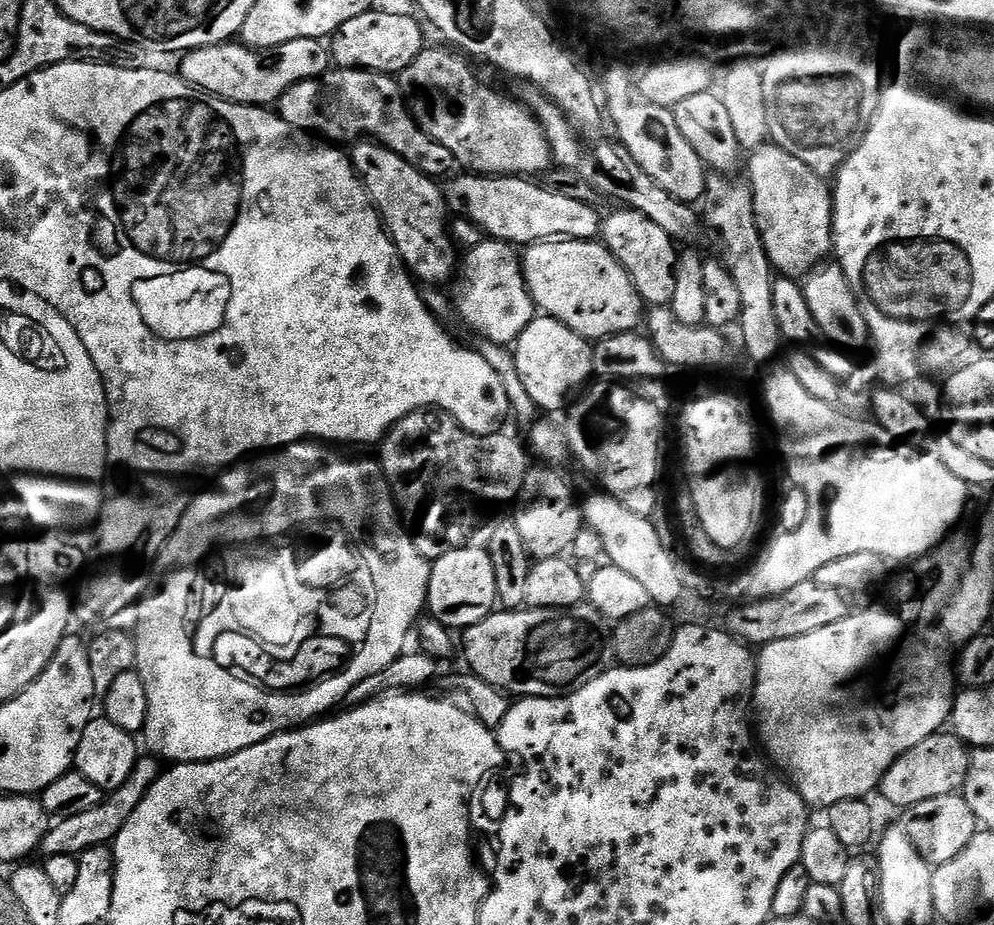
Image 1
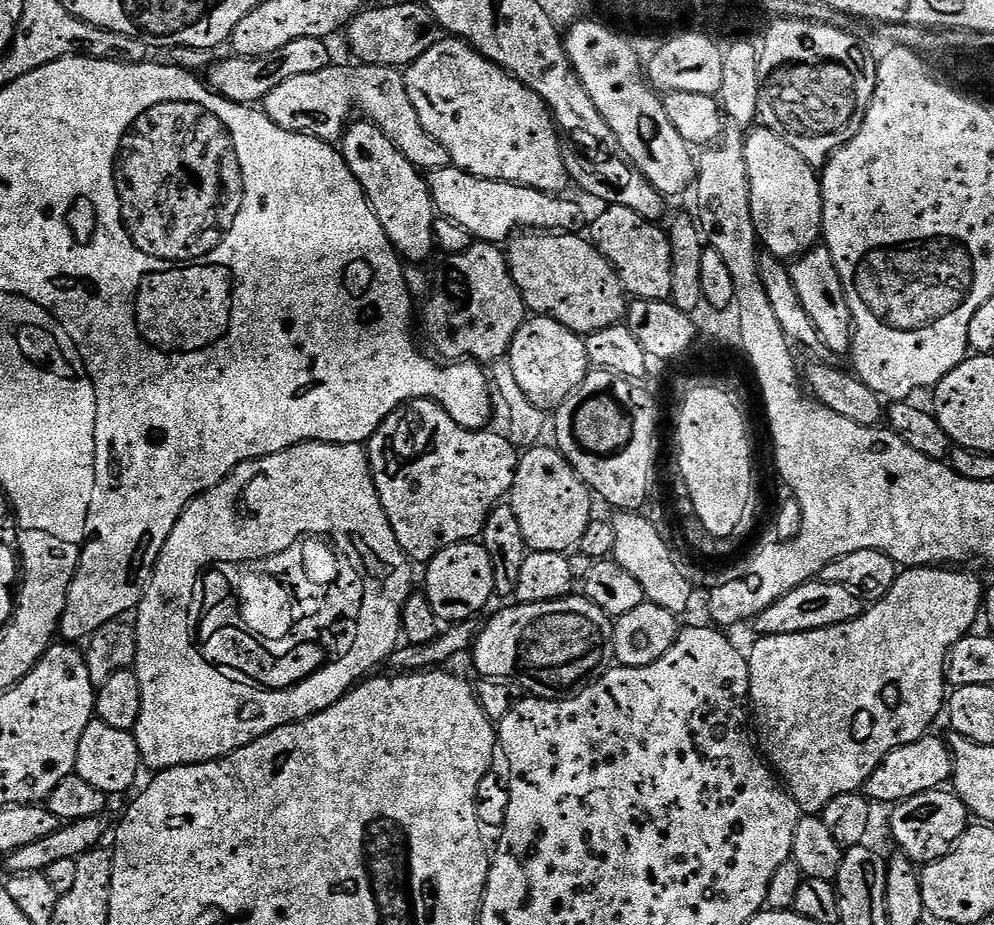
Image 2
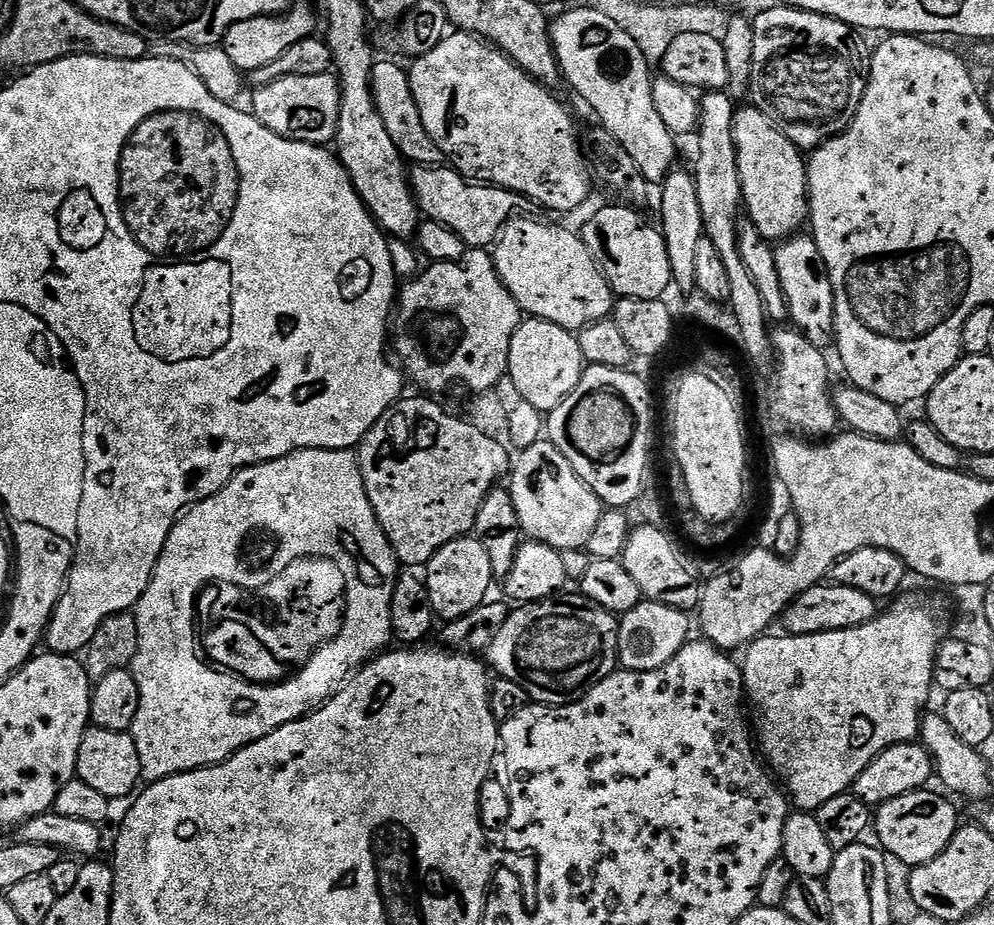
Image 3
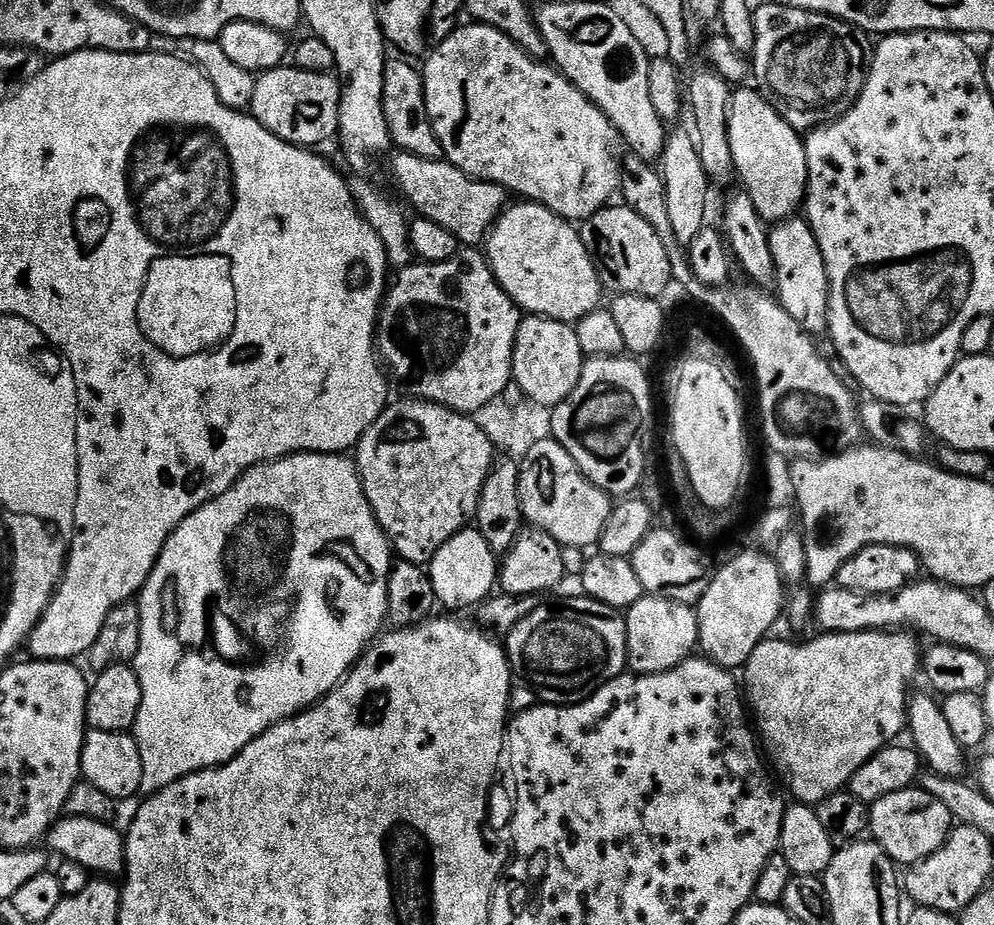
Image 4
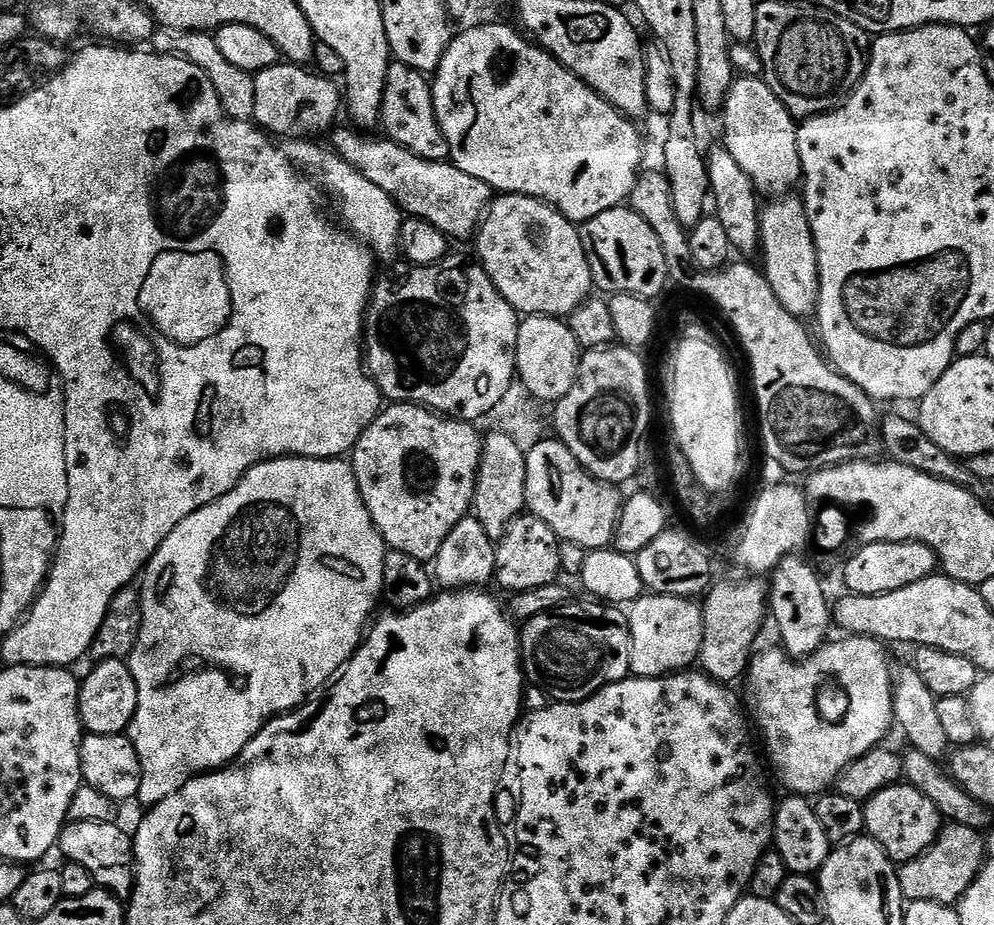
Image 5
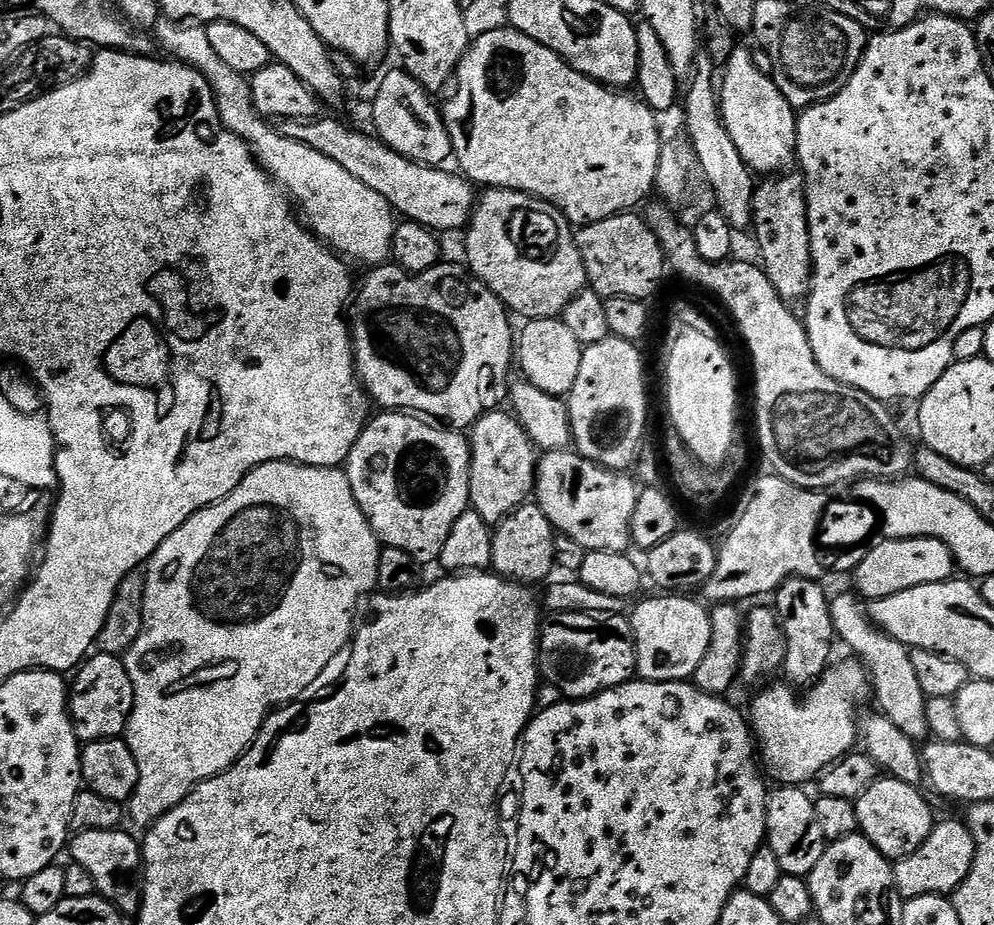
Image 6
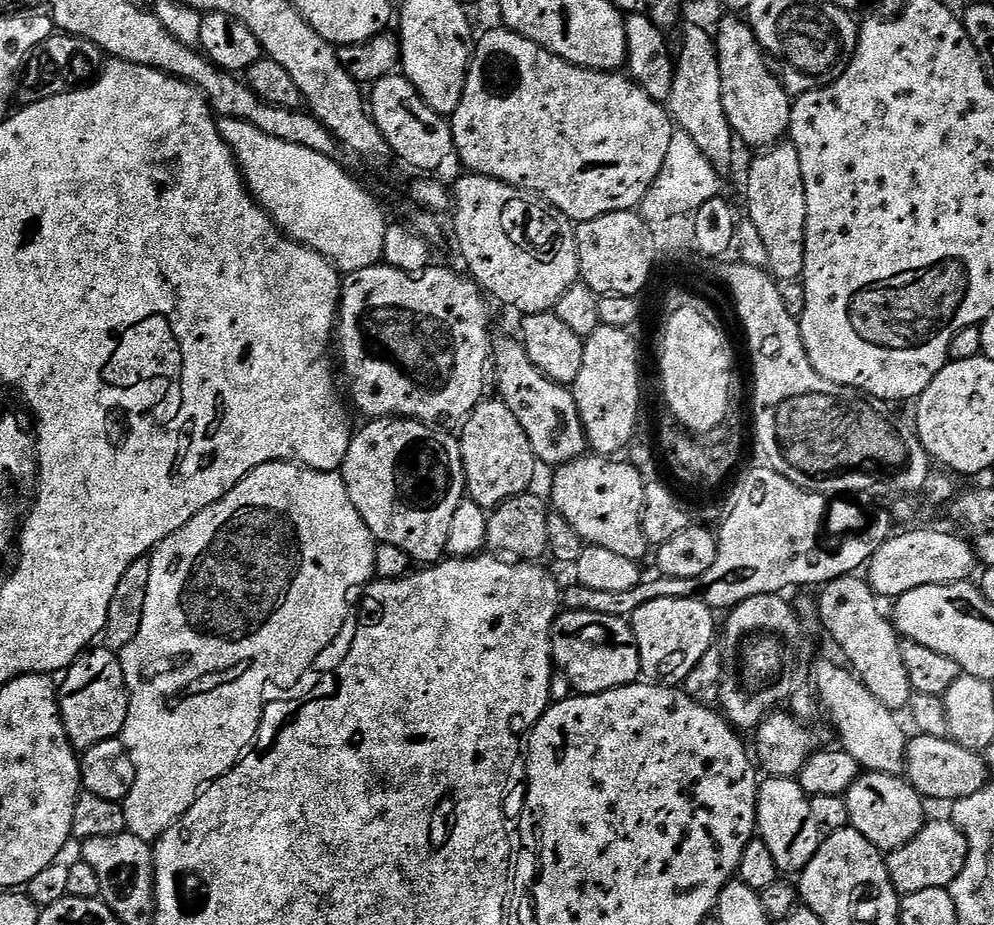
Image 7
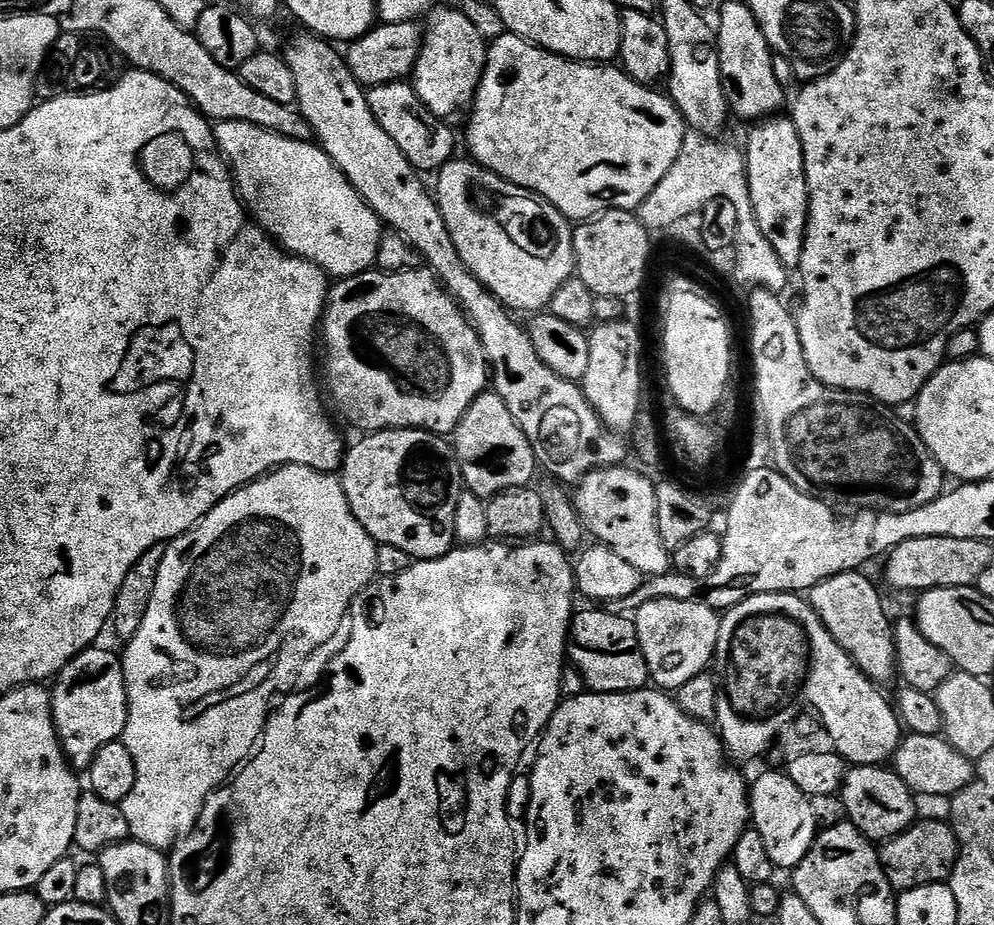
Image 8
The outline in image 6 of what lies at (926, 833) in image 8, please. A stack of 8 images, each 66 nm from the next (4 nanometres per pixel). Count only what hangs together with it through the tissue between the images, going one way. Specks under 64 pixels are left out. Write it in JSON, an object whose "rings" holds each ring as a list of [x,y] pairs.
{"rings":[[[963,819],[944,820],[941,824],[939,821],[933,827],[930,838],[926,838],[926,842],[922,842],[914,854],[895,861],[896,888],[904,900],[955,894],[958,886],[962,886],[966,874],[970,874],[975,857],[974,838],[967,823]]]}

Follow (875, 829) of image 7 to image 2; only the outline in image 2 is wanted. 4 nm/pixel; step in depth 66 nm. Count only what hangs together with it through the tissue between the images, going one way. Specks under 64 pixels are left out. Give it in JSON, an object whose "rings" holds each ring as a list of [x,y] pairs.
{"rings":[[[935,788],[914,798],[906,798],[891,809],[892,836],[901,853],[917,865],[933,864],[946,854],[950,854],[962,834],[970,826],[968,807],[956,797],[955,791]]]}

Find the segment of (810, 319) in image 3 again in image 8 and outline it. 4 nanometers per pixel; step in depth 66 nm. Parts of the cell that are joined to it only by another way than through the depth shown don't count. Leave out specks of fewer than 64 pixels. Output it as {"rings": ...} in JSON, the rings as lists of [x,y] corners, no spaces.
{"rings":[[[787,115],[769,116],[751,125],[746,147],[746,167],[750,202],[754,202],[754,218],[766,234],[766,242],[774,246],[774,254],[782,258],[789,270],[799,269],[804,249],[804,232],[808,228],[808,183],[802,154],[802,138]]]}

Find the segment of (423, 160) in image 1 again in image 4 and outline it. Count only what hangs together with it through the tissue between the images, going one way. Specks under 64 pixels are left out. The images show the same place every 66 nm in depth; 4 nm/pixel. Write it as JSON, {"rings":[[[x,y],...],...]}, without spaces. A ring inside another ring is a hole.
{"rings":[[[396,58],[400,60],[385,59],[384,62],[384,113],[386,114],[386,122],[388,123],[388,133],[392,135],[392,143],[401,152],[409,152],[418,158],[426,158],[427,160],[444,159],[444,151],[438,142],[438,138],[432,129],[430,118],[426,114],[426,98],[424,97],[424,77],[421,69],[416,68],[415,63],[409,62],[404,58]],[[295,66],[271,68],[257,79],[254,98],[250,105],[251,115],[270,134],[282,138],[288,144],[312,146],[316,140],[316,84],[318,77],[303,72]]]}

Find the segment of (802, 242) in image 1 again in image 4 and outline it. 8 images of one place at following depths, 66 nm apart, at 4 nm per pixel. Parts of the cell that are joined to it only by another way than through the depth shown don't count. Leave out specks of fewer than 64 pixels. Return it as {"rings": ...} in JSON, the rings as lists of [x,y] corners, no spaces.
{"rings":[[[740,86],[733,91],[732,101],[728,107],[728,133],[730,134],[730,154],[736,167],[735,175],[741,180],[743,191],[750,194],[754,201],[754,210],[765,222],[787,220],[796,207],[803,205],[808,191],[808,159],[806,158],[805,137],[790,126],[770,106],[764,95],[752,86]]]}

